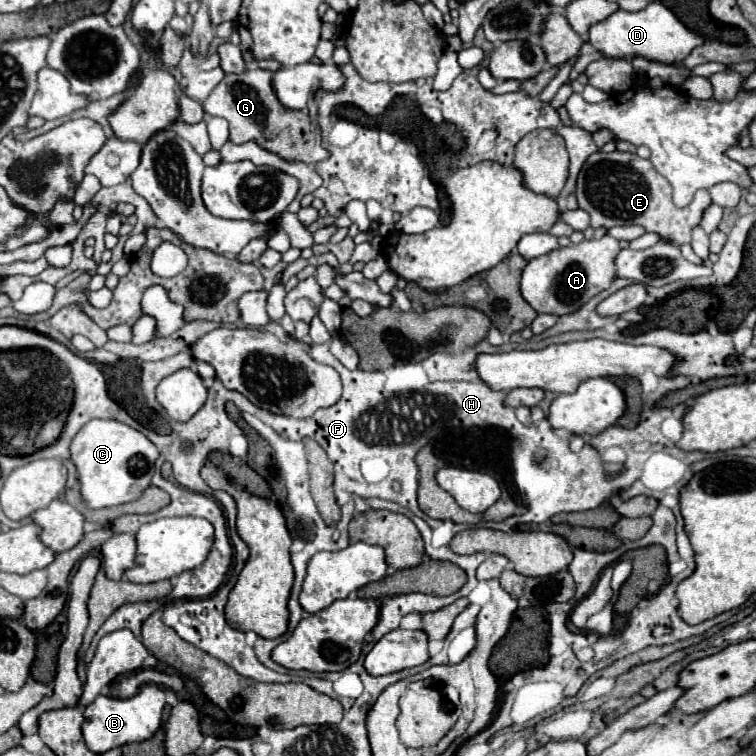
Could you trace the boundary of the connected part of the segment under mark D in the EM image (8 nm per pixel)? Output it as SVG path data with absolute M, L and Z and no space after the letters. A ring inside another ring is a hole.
M660 1L650 3L646 9L638 13L628 13L618 9L606 21L594 25L588 35L590 35L590 43L608 59L644 57L648 61L658 61L666 65L680 63L680 59L686 59L694 47L704 43L700 35L686 29L682 21Z

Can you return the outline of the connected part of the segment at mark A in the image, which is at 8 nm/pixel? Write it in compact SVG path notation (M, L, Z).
M610 235L550 251L548 255L528 261L522 273L520 293L526 299L526 303L538 313L550 313L556 317L574 313L594 295L610 287L612 279L616 277L614 259L618 253L620 253L618 239Z

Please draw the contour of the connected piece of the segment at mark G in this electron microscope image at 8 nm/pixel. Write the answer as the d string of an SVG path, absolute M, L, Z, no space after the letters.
M248 69L242 75L226 75L210 97L204 101L204 111L212 117L224 117L230 125L230 141L254 141L262 149L276 153L290 163L318 163L328 159L328 149L322 147L322 129L304 109L288 109L272 91L272 71Z

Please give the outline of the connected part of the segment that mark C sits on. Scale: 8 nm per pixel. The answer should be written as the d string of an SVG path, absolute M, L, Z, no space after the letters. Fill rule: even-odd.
M92 419L86 423L70 445L72 461L82 483L82 499L92 509L114 507L138 499L150 485L154 461L158 459L156 445L134 427L114 419Z

